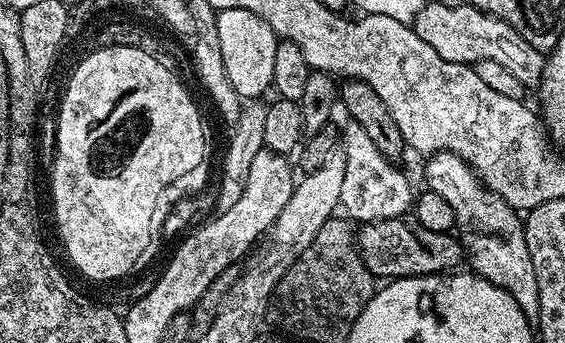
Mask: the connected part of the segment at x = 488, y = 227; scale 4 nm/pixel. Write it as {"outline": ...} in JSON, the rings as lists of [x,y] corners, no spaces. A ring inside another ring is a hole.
{"outline":[[[438,151],[424,163],[427,163],[423,167],[426,190],[445,197],[448,205],[453,205],[457,238],[466,252],[466,266],[474,274],[485,277],[485,281],[493,281],[497,289],[505,289],[517,301],[521,313],[538,316],[537,275],[533,273],[533,257],[529,257],[520,212],[486,187],[475,174],[475,168],[452,151]]]}

